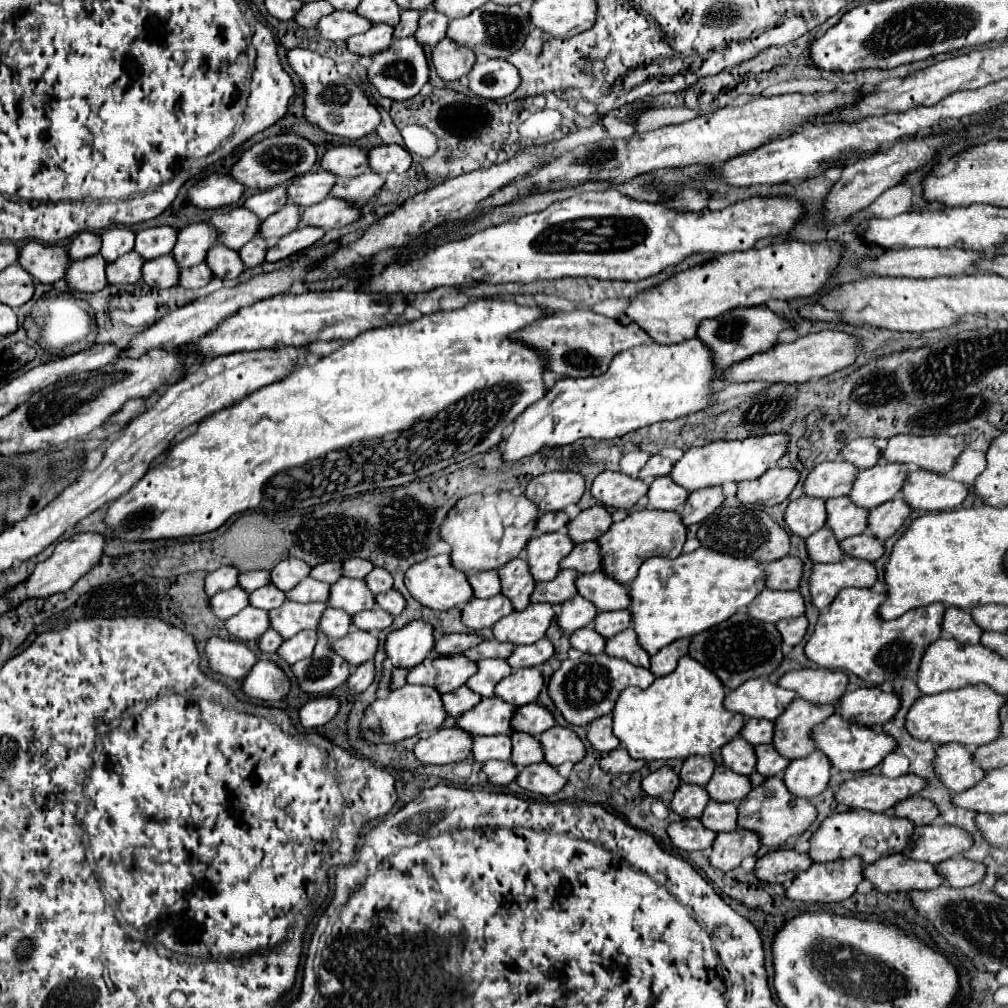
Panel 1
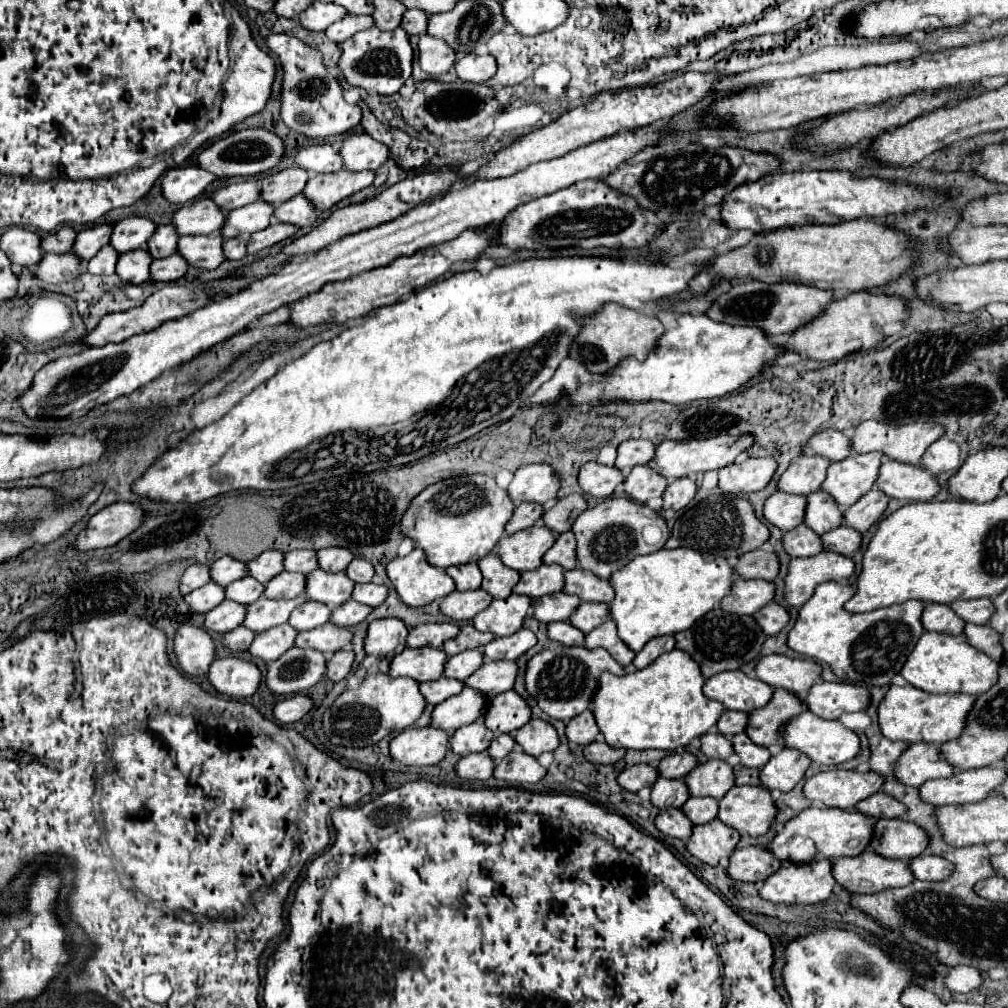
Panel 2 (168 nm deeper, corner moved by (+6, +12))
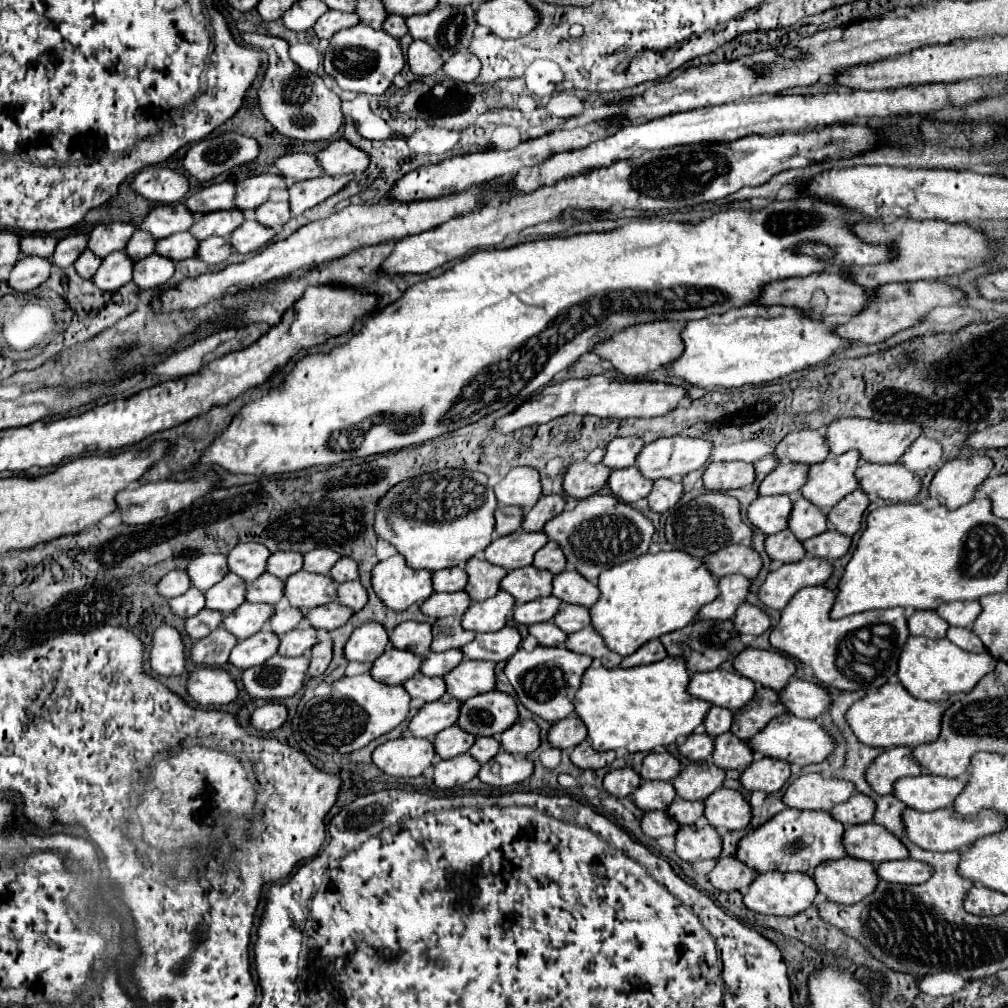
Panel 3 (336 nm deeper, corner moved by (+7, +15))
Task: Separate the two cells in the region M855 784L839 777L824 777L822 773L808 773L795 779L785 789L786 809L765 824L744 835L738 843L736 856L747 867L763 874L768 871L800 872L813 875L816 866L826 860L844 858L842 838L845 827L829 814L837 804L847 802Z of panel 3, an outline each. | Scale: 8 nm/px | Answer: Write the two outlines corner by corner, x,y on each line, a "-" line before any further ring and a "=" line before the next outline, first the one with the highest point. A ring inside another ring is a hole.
808,773
799,776
785,789
783,800
789,808
830,813
837,804
847,802
854,789
852,781
=
789,808
776,814
765,824
744,835
738,843
736,856
747,867
763,874
768,871
800,872
813,875
816,866
826,860
844,858
842,838
845,827
821,810
798,810

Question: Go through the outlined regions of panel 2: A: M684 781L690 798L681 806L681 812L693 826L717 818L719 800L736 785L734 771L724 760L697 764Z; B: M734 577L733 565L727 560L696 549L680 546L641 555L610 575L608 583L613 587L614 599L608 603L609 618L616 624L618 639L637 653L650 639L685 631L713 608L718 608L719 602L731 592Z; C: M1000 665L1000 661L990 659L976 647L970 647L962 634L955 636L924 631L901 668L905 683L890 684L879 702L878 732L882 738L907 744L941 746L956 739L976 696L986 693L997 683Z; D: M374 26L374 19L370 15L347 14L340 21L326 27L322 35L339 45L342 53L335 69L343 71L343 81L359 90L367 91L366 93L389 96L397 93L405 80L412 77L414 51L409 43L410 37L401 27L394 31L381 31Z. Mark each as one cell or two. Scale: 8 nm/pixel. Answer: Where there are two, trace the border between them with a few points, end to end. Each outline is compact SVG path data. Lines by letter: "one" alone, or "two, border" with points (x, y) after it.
A: two, border (690, 797), (704, 796), (718, 800)
B: one
C: two, border (905, 683), (912, 684), (927, 693), (968, 693), (975, 696)
D: two, border (373, 27), (365, 27), (338, 44)

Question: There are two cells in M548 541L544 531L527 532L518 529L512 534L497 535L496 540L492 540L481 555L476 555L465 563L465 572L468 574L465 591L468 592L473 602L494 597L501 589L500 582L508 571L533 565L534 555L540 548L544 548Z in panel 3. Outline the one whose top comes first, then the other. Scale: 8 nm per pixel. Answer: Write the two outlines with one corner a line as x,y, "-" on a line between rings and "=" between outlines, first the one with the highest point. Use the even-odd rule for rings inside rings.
518,529
512,534
497,535
482,555
488,563
511,571
533,565
534,555
548,541
544,531
527,532
=
482,554
472,557
464,567
468,574
465,591
473,602
488,600
498,594
501,589
500,582
508,574
508,571
501,566
488,563

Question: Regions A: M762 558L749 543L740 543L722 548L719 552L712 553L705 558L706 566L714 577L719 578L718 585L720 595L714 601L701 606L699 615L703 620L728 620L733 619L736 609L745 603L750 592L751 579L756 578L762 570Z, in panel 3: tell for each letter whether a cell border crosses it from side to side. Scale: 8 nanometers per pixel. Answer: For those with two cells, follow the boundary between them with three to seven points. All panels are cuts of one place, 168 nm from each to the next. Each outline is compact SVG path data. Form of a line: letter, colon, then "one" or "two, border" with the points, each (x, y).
A: two, border (719, 578), (722, 575), (740, 574), (750, 579)

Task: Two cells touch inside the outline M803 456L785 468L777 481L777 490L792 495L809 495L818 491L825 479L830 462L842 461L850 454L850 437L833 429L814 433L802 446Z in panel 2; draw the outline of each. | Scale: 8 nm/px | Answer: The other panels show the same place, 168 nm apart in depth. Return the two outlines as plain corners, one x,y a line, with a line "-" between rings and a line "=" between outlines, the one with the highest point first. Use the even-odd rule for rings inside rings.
833,429
814,433
802,446
803,453
818,455
829,462
842,461
850,454
850,437
=
803,453
802,458
785,468
777,481
777,490
792,495
809,495
818,491
825,479
829,460

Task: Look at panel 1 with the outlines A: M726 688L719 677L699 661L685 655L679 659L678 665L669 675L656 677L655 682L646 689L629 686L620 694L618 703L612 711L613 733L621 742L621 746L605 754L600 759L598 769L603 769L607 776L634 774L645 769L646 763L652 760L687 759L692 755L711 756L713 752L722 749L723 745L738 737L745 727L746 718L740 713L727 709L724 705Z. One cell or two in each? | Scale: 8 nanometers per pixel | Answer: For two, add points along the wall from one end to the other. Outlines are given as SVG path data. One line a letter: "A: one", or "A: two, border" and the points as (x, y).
A: two, border (621, 745), (626, 748), (626, 751), (633, 758), (643, 759), (646, 762)

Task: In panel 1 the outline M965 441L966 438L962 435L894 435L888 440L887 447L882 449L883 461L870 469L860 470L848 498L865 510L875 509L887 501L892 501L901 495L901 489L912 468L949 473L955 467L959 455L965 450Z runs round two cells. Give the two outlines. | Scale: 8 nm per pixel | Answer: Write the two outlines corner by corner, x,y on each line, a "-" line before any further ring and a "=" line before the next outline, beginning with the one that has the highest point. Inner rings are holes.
894,435
882,449
882,460
935,473
949,473
965,450
962,435
=
882,461
860,470
848,498
865,510
875,509
901,495
911,469
908,464

